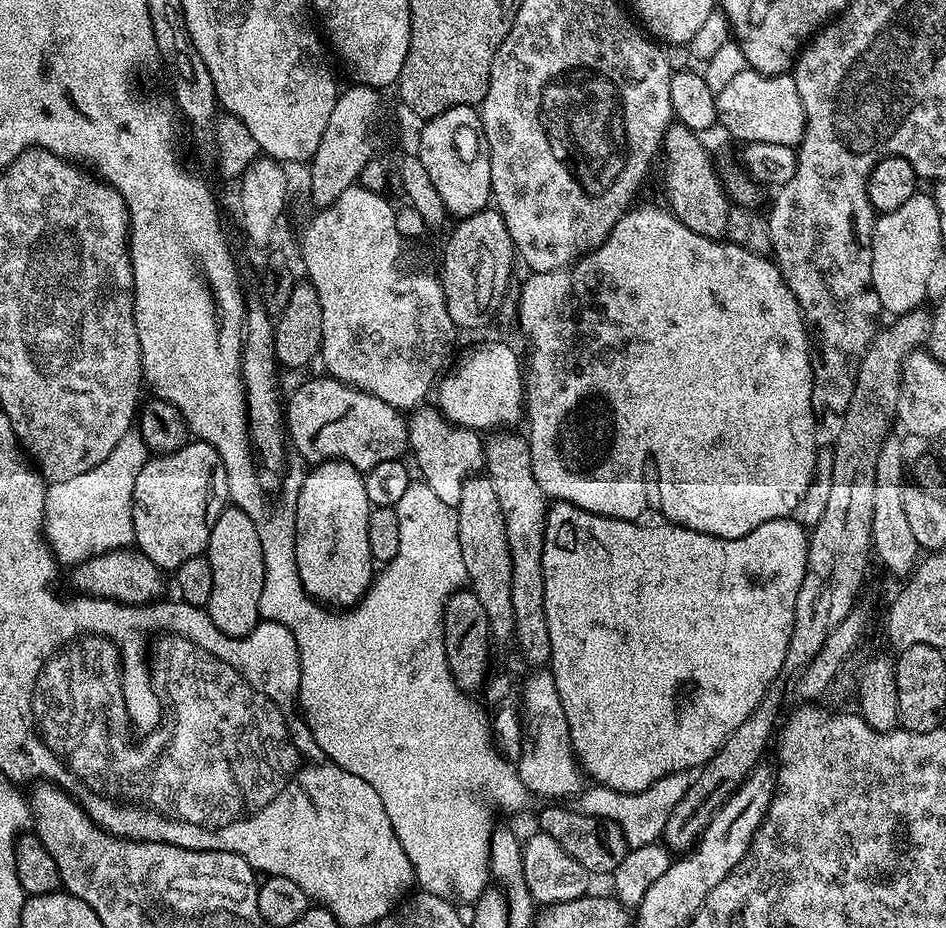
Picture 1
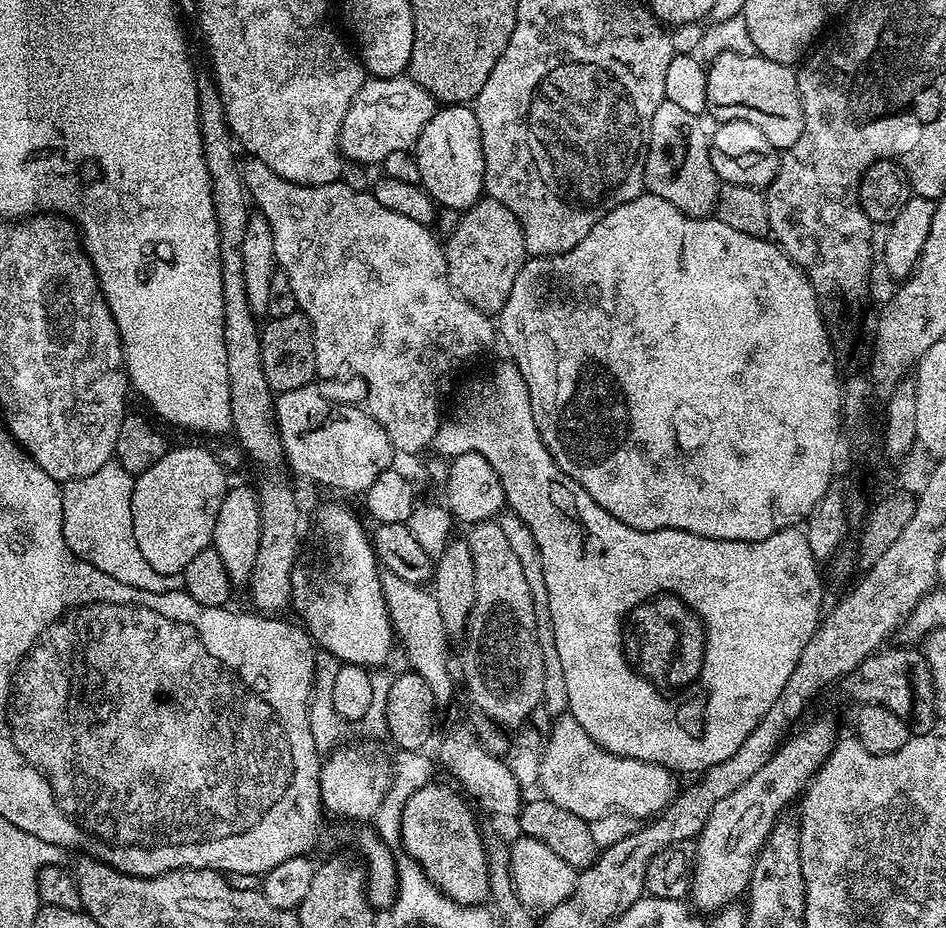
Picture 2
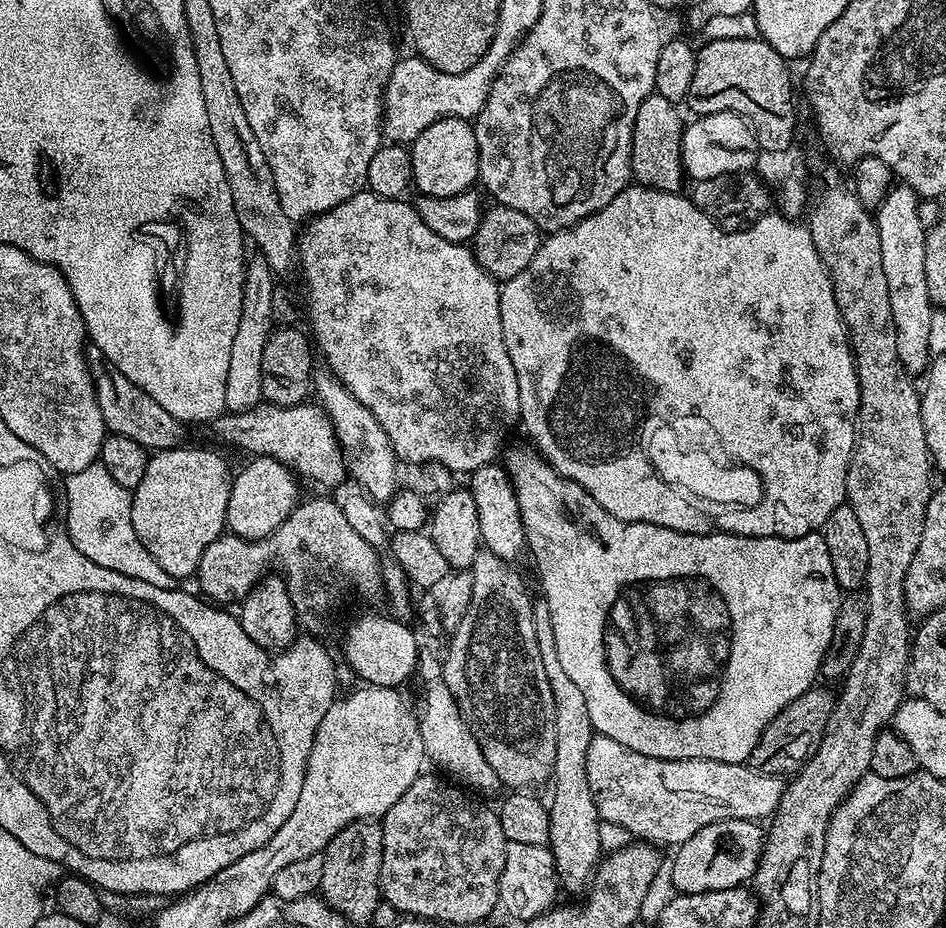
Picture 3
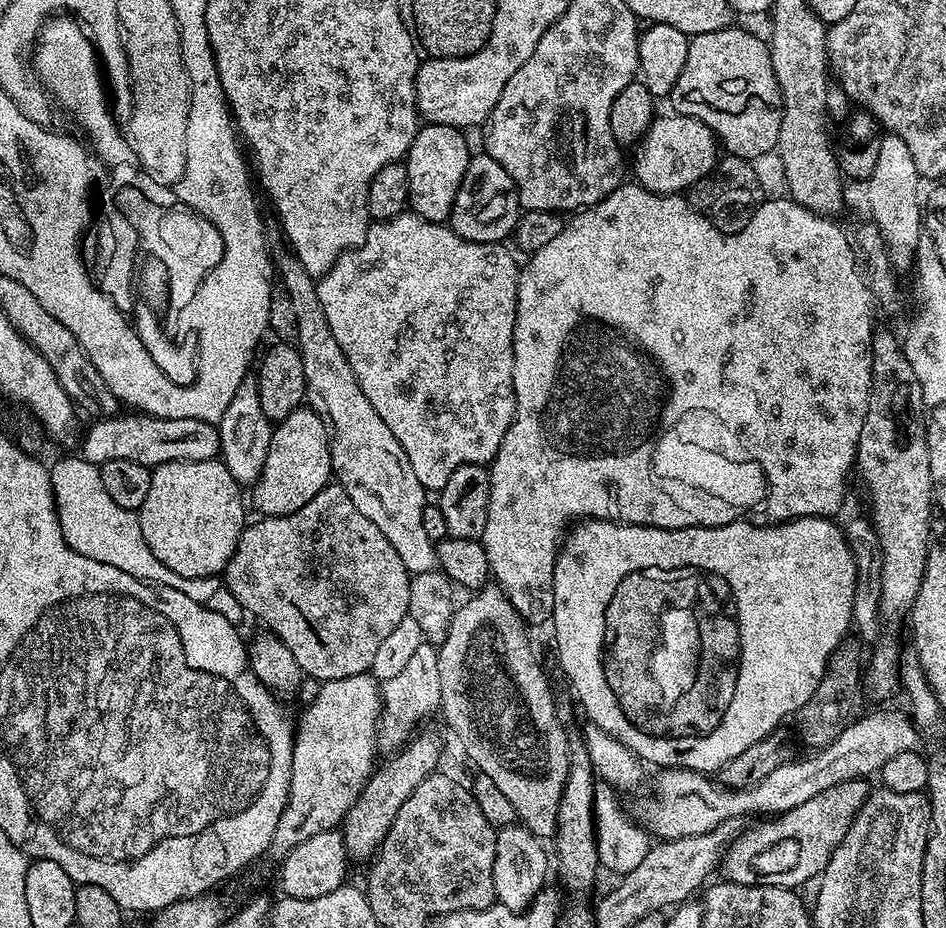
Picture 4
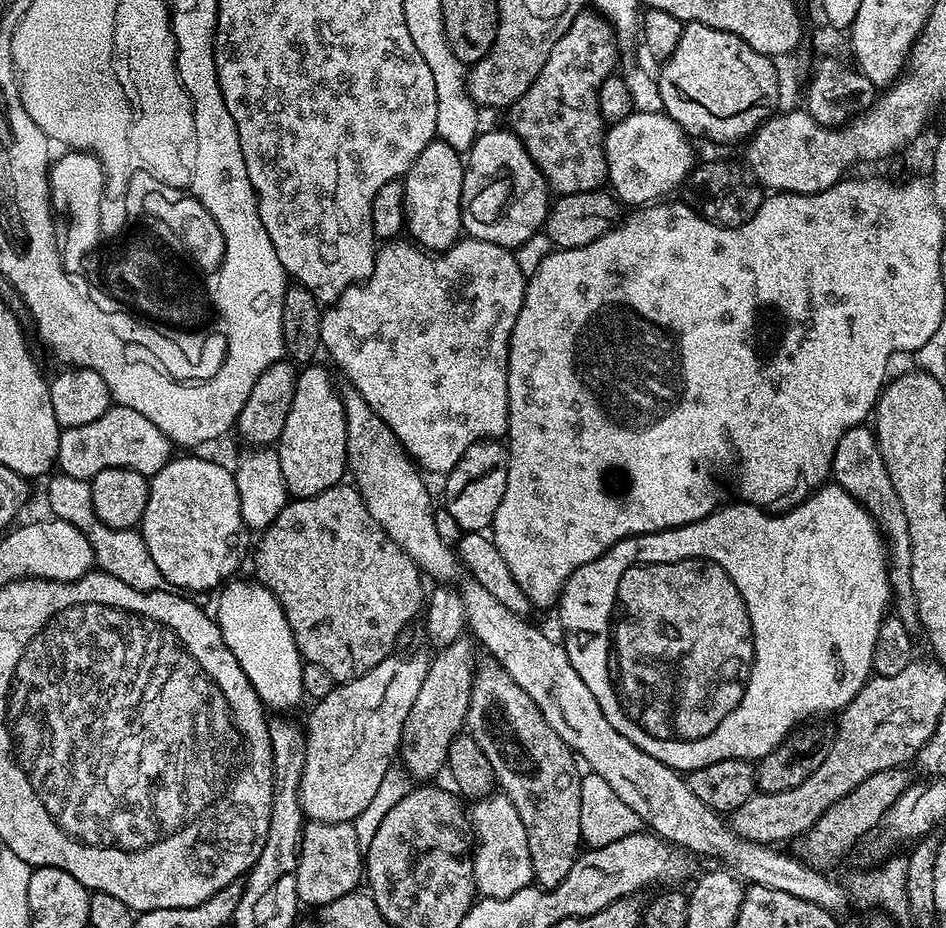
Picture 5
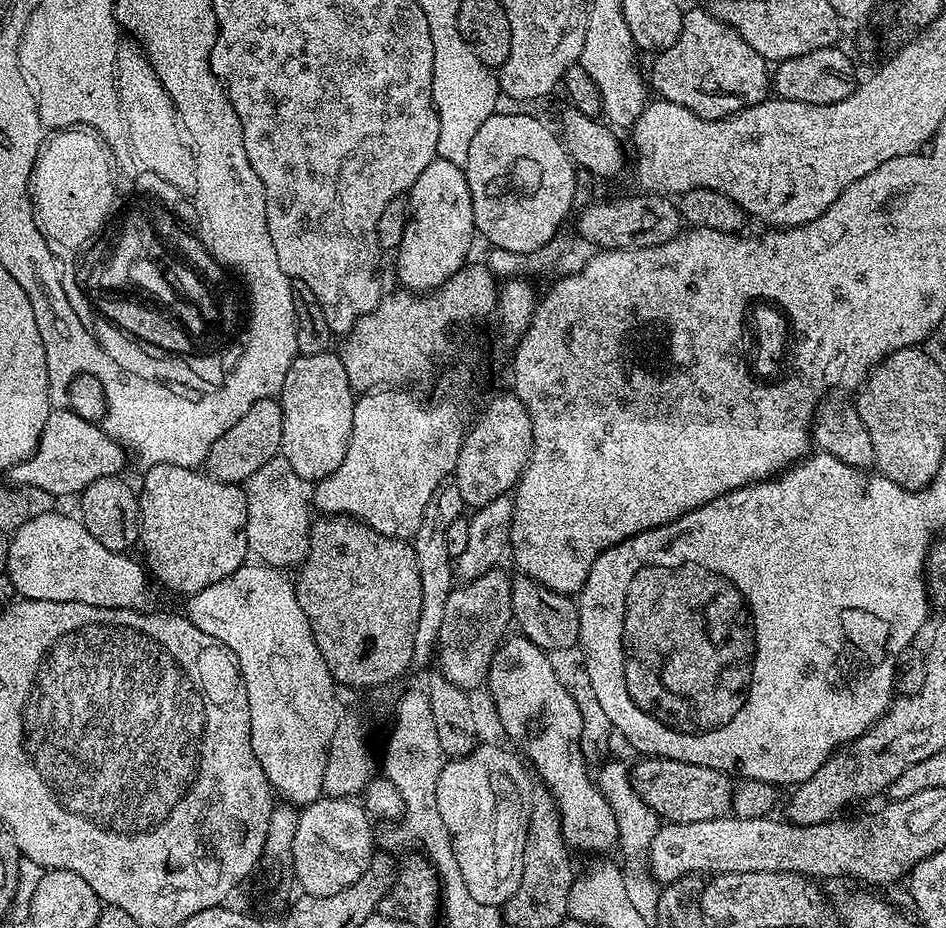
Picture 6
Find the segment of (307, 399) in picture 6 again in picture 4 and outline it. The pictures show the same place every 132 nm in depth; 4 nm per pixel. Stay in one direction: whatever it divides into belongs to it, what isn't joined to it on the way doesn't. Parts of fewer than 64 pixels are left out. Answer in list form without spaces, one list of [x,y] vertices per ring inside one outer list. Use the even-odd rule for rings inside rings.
[[[301,406],[273,427],[266,466],[262,466],[262,474],[250,488],[251,507],[253,504],[261,517],[294,514],[294,510],[306,506],[314,494],[322,491],[333,476],[330,429],[313,408]]]

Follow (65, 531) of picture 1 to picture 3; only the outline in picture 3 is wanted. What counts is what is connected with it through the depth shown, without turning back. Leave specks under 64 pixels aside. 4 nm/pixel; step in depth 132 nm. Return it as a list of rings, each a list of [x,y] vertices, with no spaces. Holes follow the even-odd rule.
[[[94,463],[86,466],[84,470],[67,473],[62,480],[62,504],[68,507],[66,512],[66,527],[68,537],[90,558],[90,562],[98,562],[98,566],[106,566],[106,570],[118,570],[118,574],[126,574],[126,578],[138,578],[138,582],[150,582],[150,586],[162,586],[162,590],[174,590],[179,587],[182,594],[200,596],[200,583],[195,578],[184,578],[179,581],[177,577],[166,574],[158,562],[154,562],[154,554],[142,546],[138,534],[134,534],[134,522],[132,521],[132,493],[127,488],[118,486],[114,477],[106,471],[106,466]]]

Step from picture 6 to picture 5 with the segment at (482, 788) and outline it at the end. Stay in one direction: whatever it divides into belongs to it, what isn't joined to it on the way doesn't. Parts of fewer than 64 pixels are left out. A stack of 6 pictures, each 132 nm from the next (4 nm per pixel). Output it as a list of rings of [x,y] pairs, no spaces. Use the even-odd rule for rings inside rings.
[[[503,794],[477,800],[470,808],[471,835],[474,837],[472,868],[476,891],[481,897],[510,898],[518,890],[533,883],[530,846],[526,842],[526,826],[514,810],[514,802]]]

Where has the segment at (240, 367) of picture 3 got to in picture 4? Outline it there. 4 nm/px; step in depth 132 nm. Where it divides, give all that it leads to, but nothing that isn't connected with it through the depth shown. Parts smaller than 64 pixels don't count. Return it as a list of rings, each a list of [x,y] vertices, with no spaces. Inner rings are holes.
[[[245,378],[238,386],[234,398],[230,398],[230,406],[226,406],[226,414],[222,414],[219,422],[220,454],[219,459],[230,470],[236,483],[251,486],[262,474],[262,466],[266,466],[266,454],[270,450],[270,438],[274,427],[273,421],[262,414],[260,391],[255,379]]]

